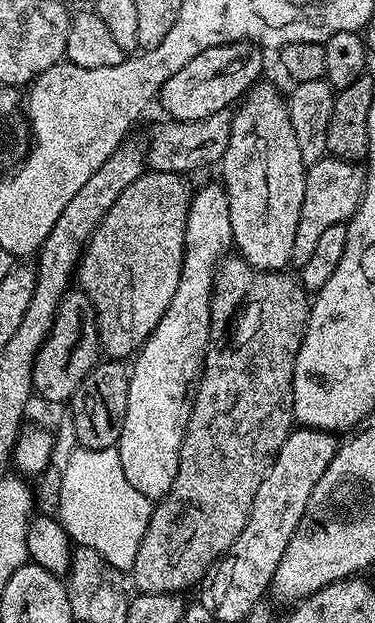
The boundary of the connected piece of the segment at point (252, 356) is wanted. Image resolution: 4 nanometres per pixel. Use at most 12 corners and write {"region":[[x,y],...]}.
{"region":[[224,257],[135,590],[198,587],[294,425],[309,294]]}

